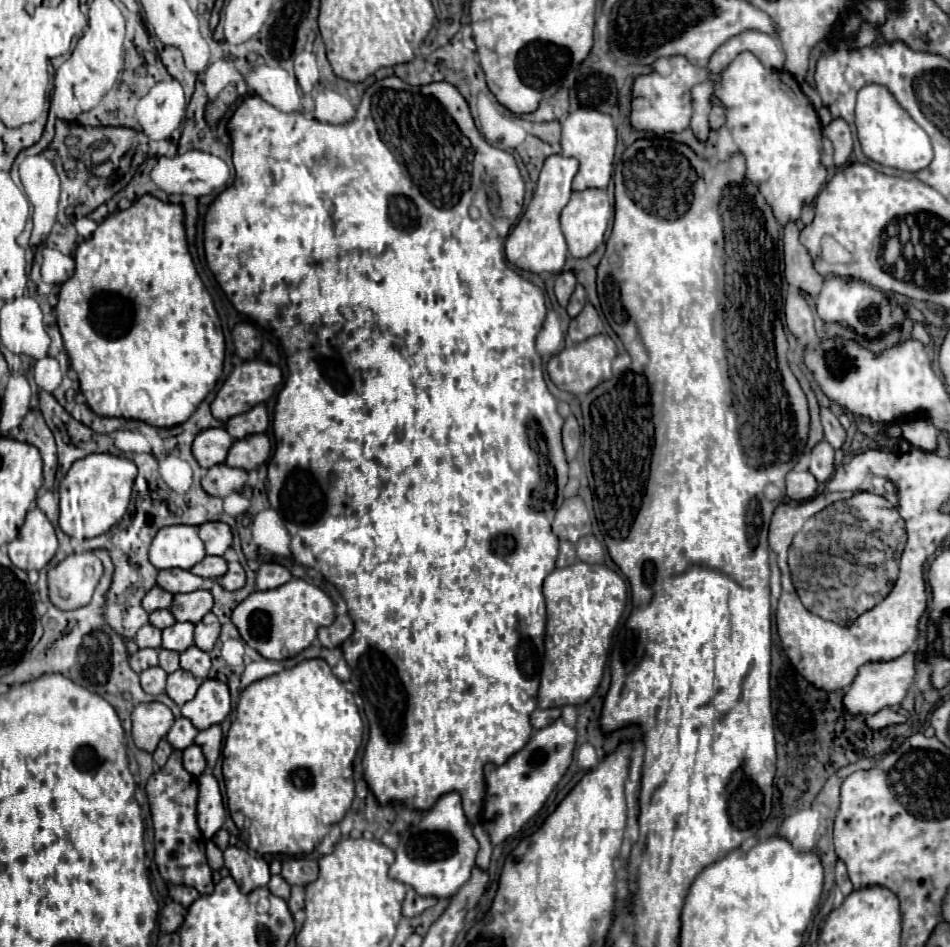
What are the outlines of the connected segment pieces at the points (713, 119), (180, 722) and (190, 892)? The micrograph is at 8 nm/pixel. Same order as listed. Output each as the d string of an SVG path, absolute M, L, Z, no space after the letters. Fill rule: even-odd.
M713 105L711 115L709 115L709 125L711 129L719 129L725 123L725 109L721 105Z
M181 717L181 719L177 719L177 721L173 723L173 727L169 729L167 741L169 741L169 745L171 745L173 749L183 751L183 749L187 749L189 745L193 745L193 739L195 739L197 733L199 733L199 731L191 725L191 721L185 719L185 717Z
M171 885L171 887L169 887L169 895L171 895L173 901L181 903L183 907L189 907L189 905L199 897L197 889L191 889L191 887L187 887L187 885Z

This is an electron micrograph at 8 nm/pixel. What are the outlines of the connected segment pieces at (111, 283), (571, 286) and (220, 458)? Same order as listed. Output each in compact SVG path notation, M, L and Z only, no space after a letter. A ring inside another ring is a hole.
M143 195L139 197L129 209L117 211L109 215L105 221L101 221L95 229L95 233L87 239L81 241L75 249L75 273L69 281L61 285L59 291L59 303L55 307L57 311L57 323L63 335L63 343L71 361L71 367L75 369L79 377L79 387L81 393L87 399L87 405L91 411L103 417L123 417L123 419L139 419L145 421L153 427L173 427L197 409L197 405L207 397L207 393L215 387L221 371L223 371L223 357L225 357L225 339L221 331L221 323L217 317L217 311L213 307L213 299L207 293L205 285L201 283L195 265L191 261L191 255L187 251L187 241L185 241L185 227L183 227L183 207L181 205L171 205L163 203L153 195Z
M563 271L557 275L557 281L555 281L555 297L559 301L561 307L565 307L569 303L569 297L573 295L575 291L575 285L577 285L577 279L571 271Z
M223 427L205 429L193 441L193 455L201 467L209 469L209 467L225 461L231 443L233 443L233 439Z

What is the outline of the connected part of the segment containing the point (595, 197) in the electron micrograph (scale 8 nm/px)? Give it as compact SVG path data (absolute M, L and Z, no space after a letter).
M585 189L575 191L571 195L571 201L561 211L561 231L567 239L569 253L573 257L587 257L591 255L605 239L605 231L609 227L609 221L613 217L613 209L609 203L609 197L603 189Z

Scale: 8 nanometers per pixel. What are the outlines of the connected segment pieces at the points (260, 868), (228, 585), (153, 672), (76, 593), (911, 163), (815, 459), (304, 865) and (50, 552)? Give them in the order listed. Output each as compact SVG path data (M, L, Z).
M236 846L225 849L225 867L231 871L241 893L265 887L271 878L269 863L265 859L253 857L247 850Z
M229 563L229 571L219 579L221 587L223 589L229 589L229 591L235 591L235 589L241 589L245 585L245 571L239 563Z
M161 667L145 669L143 673L139 673L139 679L141 679L143 691L149 693L149 695L159 695L159 693L165 691L165 679L167 679L167 673L165 673Z
M73 553L49 569L49 601L57 609L79 609L91 601L101 575L103 565L95 553Z
M865 85L857 95L855 125L863 153L881 165L917 173L933 161L933 147L927 133L907 115L895 97L881 85Z
M825 441L813 447L811 451L811 461L809 461L809 473L819 481L827 481L833 471L833 447Z
M295 857L285 859L281 875L291 885L307 885L307 883L315 881L315 877L317 877L317 861L295 859Z
M37 507L27 513L19 537L9 543L9 559L23 571L43 569L57 551L57 537L53 525Z

